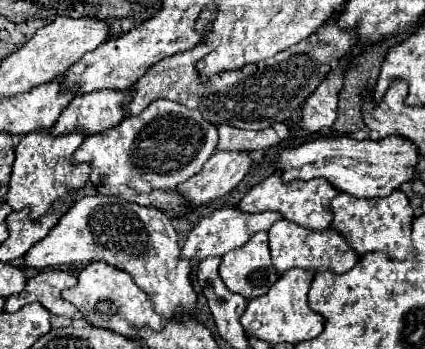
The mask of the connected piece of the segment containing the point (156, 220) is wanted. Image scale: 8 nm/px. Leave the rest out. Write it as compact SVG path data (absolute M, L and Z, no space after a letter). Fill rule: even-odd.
M83 196L59 220L59 224L25 254L25 266L51 268L61 264L81 264L103 260L119 270L133 274L139 288L153 298L153 308L161 318L191 316L197 306L197 294L191 286L189 260L179 260L177 234L165 212L145 208L119 196Z

